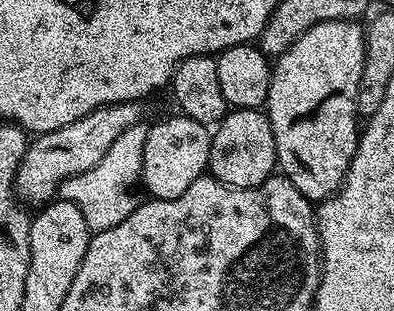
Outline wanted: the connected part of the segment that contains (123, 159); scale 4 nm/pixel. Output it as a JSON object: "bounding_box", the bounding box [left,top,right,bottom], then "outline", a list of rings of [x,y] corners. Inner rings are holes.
{"bounding_box":[59,124,148,230],"outline":[[[144,124],[132,125],[99,159],[99,163],[91,171],[80,173],[74,177],[69,177],[61,184],[59,190],[60,200],[75,203],[79,211],[83,211],[83,219],[87,219],[90,230],[110,229],[127,215],[139,204],[139,197],[133,190],[133,184],[141,181],[141,164],[143,163],[143,147],[147,143],[148,128]]]}

